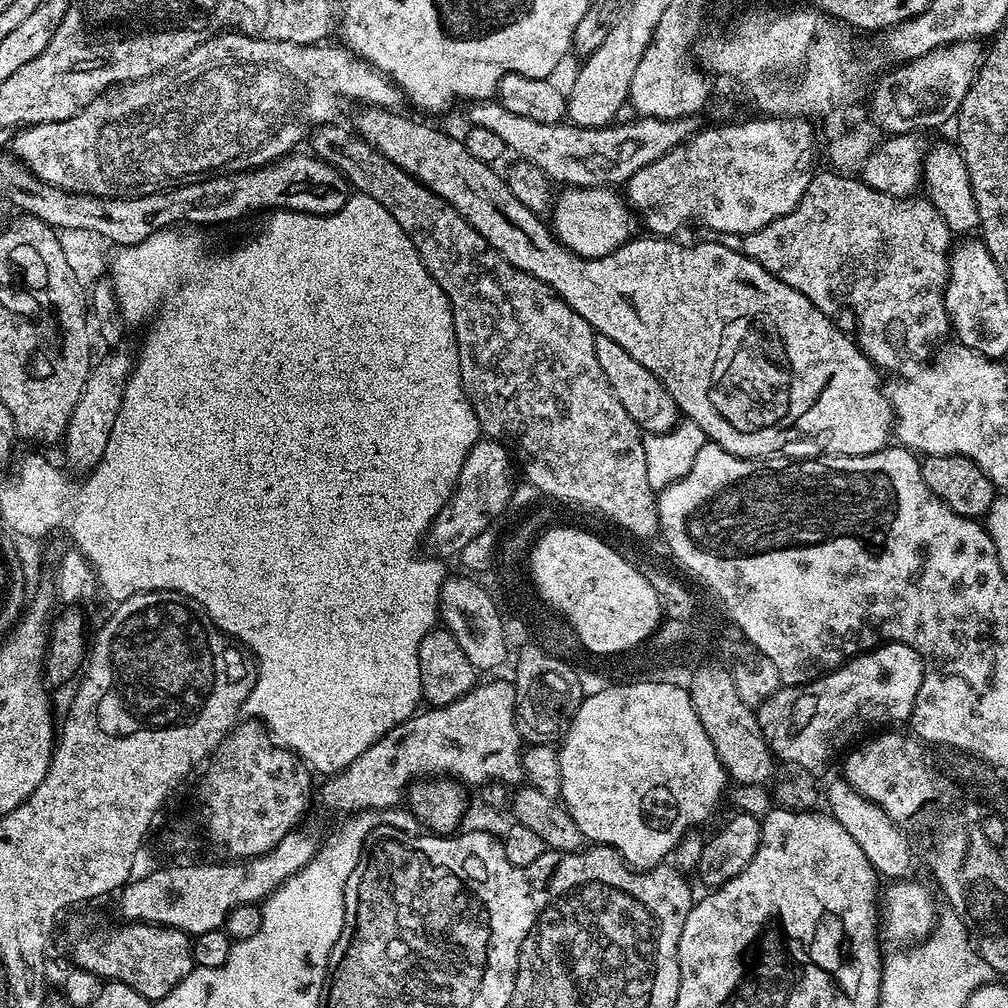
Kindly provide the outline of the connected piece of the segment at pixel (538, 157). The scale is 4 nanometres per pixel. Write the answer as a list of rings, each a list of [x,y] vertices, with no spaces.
[[[492,98],[477,100],[469,108],[472,108],[468,112],[472,119],[471,127],[498,134],[513,157],[538,166],[557,185],[578,188],[627,185],[631,176],[642,170],[642,166],[667,156],[670,150],[692,139],[702,128],[696,116],[682,117],[680,120],[645,116],[635,118],[629,124],[616,122],[607,128],[578,128],[571,122],[543,124],[534,122],[532,118],[522,118],[520,114],[510,114],[506,106]]]

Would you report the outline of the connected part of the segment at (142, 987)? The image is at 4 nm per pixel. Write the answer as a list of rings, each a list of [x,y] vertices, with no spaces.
[[[119,923],[82,933],[72,944],[72,964],[97,978],[130,986],[130,990],[138,990],[147,1000],[166,998],[194,967],[189,933],[161,924]]]

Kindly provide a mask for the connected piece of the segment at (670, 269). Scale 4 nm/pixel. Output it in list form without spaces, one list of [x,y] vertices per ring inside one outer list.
[[[364,106],[357,112],[360,113],[356,116],[354,128],[366,143],[377,148],[386,158],[390,158],[394,166],[406,170],[406,174],[410,174],[420,184],[425,184],[435,196],[454,206],[454,210],[458,210],[458,214],[462,214],[462,218],[466,218],[466,222],[470,222],[470,226],[474,226],[474,230],[478,230],[478,234],[482,234],[482,238],[486,238],[486,242],[490,242],[490,246],[494,246],[494,250],[498,250],[498,254],[502,254],[502,258],[510,262],[510,266],[550,286],[550,290],[554,290],[557,296],[561,296],[591,326],[593,332],[618,342],[618,346],[622,346],[622,350],[626,350],[626,354],[630,354],[634,362],[642,362],[642,366],[646,366],[650,374],[654,374],[664,383],[664,388],[674,398],[677,409],[687,419],[693,420],[704,432],[705,437],[722,450],[741,456],[744,460],[772,458],[780,454],[787,444],[794,443],[799,436],[821,436],[825,446],[828,447],[825,449],[834,456],[865,456],[889,447],[894,436],[892,403],[889,402],[882,387],[882,380],[880,384],[881,373],[876,365],[864,355],[859,343],[849,333],[840,329],[839,323],[834,322],[833,317],[818,310],[818,306],[814,306],[810,298],[786,286],[786,282],[782,282],[777,276],[758,266],[758,262],[745,256],[743,251],[736,249],[735,252],[730,245],[715,244],[712,240],[706,241],[705,244],[675,244],[677,241],[672,238],[657,238],[651,234],[644,234],[641,240],[631,238],[605,257],[576,256],[562,241],[557,240],[553,229],[547,223],[544,225],[540,221],[543,219],[537,213],[531,212],[529,208],[522,206],[522,202],[518,202],[518,198],[514,198],[514,190],[510,190],[507,179],[501,173],[499,176],[493,165],[478,162],[478,158],[474,158],[474,154],[466,150],[463,139],[456,137],[455,140],[454,137],[447,136],[446,133],[439,132],[428,124],[418,124],[406,116],[398,116],[400,114],[394,110]]]

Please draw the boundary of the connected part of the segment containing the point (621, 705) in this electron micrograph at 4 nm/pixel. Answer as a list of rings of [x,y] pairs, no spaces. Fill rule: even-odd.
[[[664,678],[655,685],[636,685],[633,688],[617,686],[593,696],[584,696],[559,741],[557,756],[560,771],[559,799],[568,809],[570,818],[578,822],[578,830],[582,830],[585,841],[593,845],[605,844],[608,848],[612,848],[633,870],[647,870],[665,863],[671,857],[674,846],[678,846],[678,842],[685,834],[693,831],[697,826],[704,826],[700,824],[706,823],[715,814],[716,807],[719,806],[720,799],[725,799],[726,789],[730,784],[730,777],[714,750],[714,742],[710,742],[706,730],[702,730],[702,722],[698,722],[698,714],[694,710],[687,687],[679,688],[676,684],[668,684],[668,680]]]

